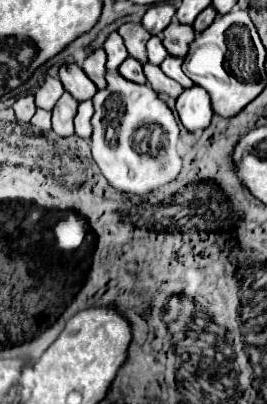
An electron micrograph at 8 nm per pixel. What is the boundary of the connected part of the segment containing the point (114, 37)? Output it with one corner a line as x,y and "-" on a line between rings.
110,33
108,41
104,43
104,51
106,51
106,55
108,55
108,63
106,63
108,71
118,69
120,63
128,57
128,51
126,51
126,47
124,47
124,39
122,39
118,33

